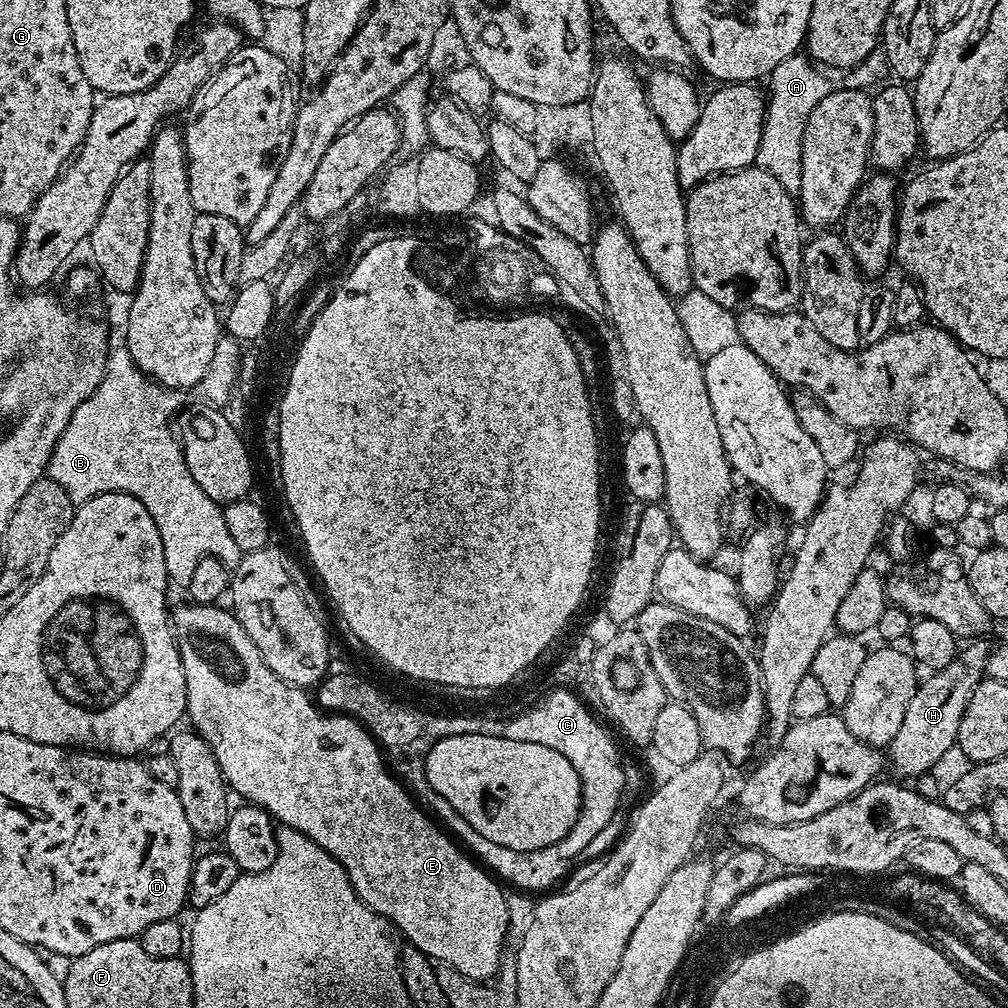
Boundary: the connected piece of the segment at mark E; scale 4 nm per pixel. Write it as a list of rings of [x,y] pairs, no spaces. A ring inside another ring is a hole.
[[[185,602],[186,604],[182,605],[180,609],[173,611],[171,613],[170,619],[172,622],[172,630],[176,637],[176,645],[178,646],[178,652],[180,657],[182,658],[182,668],[184,673],[186,674],[186,698],[188,699],[188,706],[186,709],[187,719],[192,719],[191,727],[195,729],[195,731],[199,732],[201,736],[206,738],[206,742],[211,748],[214,750],[214,758],[218,758],[218,766],[222,770],[222,774],[224,775],[224,781],[228,784],[229,789],[233,793],[236,792],[241,797],[239,798],[241,801],[256,804],[259,808],[266,808],[268,813],[273,816],[283,827],[293,828],[294,830],[298,830],[302,834],[306,834],[306,838],[310,838],[314,842],[318,842],[318,846],[322,846],[322,850],[326,850],[330,853],[330,855],[336,859],[337,862],[341,864],[342,867],[346,870],[346,874],[348,875],[348,880],[352,884],[352,888],[358,894],[358,898],[362,898],[362,902],[366,902],[366,906],[370,906],[374,912],[377,912],[379,916],[384,917],[385,920],[388,921],[389,925],[393,929],[396,928],[401,932],[405,937],[403,938],[407,943],[413,944],[418,950],[422,950],[422,954],[426,954],[428,959],[435,962],[437,965],[452,968],[458,974],[462,974],[466,978],[470,978],[471,980],[479,980],[481,982],[488,982],[493,979],[500,971],[500,965],[502,963],[502,957],[500,955],[504,952],[504,939],[507,941],[509,939],[510,933],[508,930],[508,918],[510,913],[507,910],[507,895],[505,889],[502,887],[501,881],[497,879],[497,877],[493,876],[491,872],[485,870],[427,811],[423,812],[421,805],[417,803],[414,799],[411,792],[408,791],[407,788],[404,787],[403,783],[393,773],[390,771],[389,765],[386,763],[385,753],[382,751],[379,744],[376,743],[376,739],[367,732],[364,727],[360,724],[359,720],[351,717],[345,716],[343,714],[333,714],[327,710],[321,710],[315,699],[305,689],[297,688],[294,684],[286,683],[282,678],[278,678],[278,674],[274,674],[274,670],[270,670],[270,666],[266,666],[266,658],[262,658],[262,654],[258,650],[258,646],[254,646],[254,638],[250,638],[250,634],[246,634],[246,630],[242,626],[242,622],[238,622],[238,618],[236,617],[236,613],[229,610],[227,607],[220,608],[222,606],[217,606],[215,603],[213,604],[195,604],[193,602]]]

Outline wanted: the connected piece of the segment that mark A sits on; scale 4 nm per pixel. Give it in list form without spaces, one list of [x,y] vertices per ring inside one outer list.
[[[797,54],[786,58],[786,62],[778,62],[770,77],[772,85],[766,88],[764,125],[762,138],[758,142],[756,164],[774,174],[785,190],[793,194],[799,193],[802,186],[802,138],[808,115],[834,87],[834,81],[819,71],[823,72],[807,55]]]

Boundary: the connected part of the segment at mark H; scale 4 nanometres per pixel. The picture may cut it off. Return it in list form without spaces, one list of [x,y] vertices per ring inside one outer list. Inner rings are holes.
[[[984,638],[969,640],[957,651],[956,656],[949,665],[942,669],[933,671],[928,677],[929,680],[921,679],[919,681],[916,693],[910,698],[909,705],[905,708],[905,718],[902,720],[902,726],[898,729],[898,734],[886,748],[886,760],[892,763],[892,768],[900,776],[911,778],[921,776],[924,772],[932,772],[935,764],[947,754],[953,751],[956,744],[956,735],[962,714],[968,705],[970,694],[979,686],[981,680],[985,679],[984,667],[990,651],[989,641]]]

